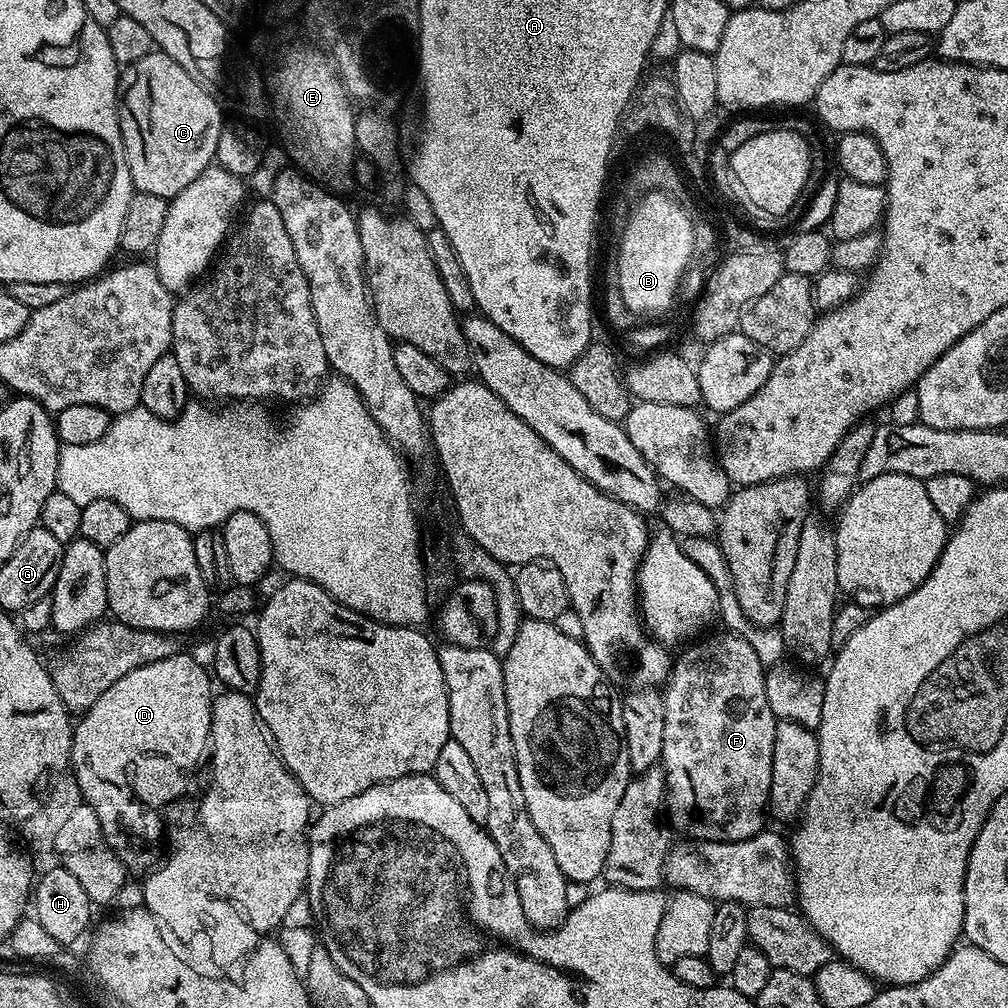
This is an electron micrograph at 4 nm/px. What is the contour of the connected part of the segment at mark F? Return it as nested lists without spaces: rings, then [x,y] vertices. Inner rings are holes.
[[[720,630],[717,636],[708,636],[705,640],[702,639],[689,643],[684,649],[689,648],[680,657],[678,655],[675,657],[672,671],[662,692],[666,727],[662,733],[660,759],[668,787],[666,816],[671,827],[675,831],[677,828],[678,831],[685,832],[688,835],[685,837],[688,838],[696,840],[745,840],[765,831],[764,816],[766,817],[768,795],[770,794],[770,770],[774,766],[774,730],[777,718],[771,712],[770,705],[766,700],[766,682],[764,681],[766,666],[762,662],[758,662],[758,654],[754,654],[750,642],[746,642],[746,638],[738,638],[733,632]]]

